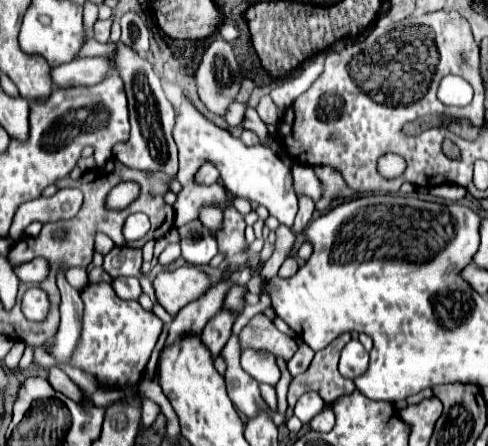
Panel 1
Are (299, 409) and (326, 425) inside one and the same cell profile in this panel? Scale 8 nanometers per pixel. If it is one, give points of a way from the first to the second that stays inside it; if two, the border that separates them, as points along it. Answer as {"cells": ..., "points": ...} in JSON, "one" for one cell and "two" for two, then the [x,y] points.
{"cells":"two","points":[[308,424],[314,416],[317,416],[330,406]]}

